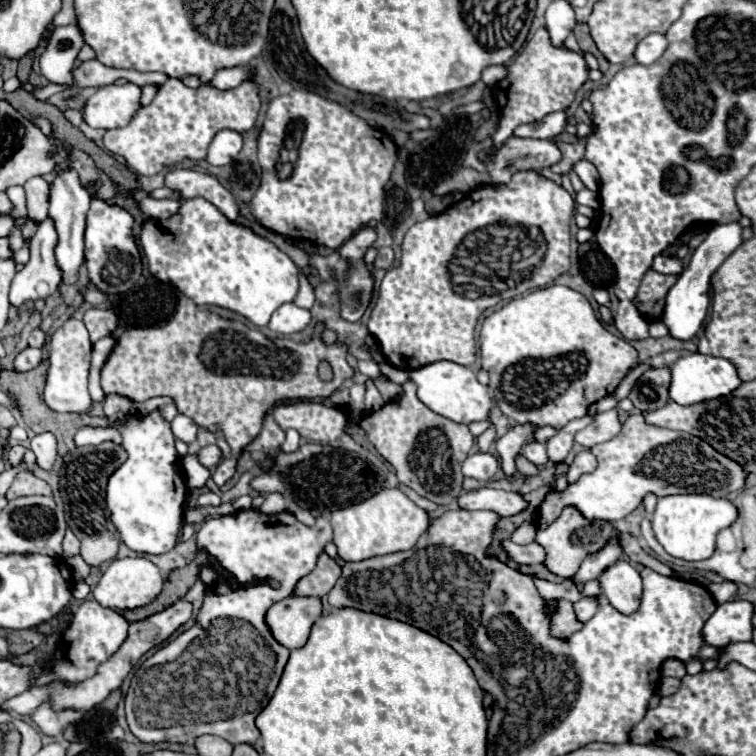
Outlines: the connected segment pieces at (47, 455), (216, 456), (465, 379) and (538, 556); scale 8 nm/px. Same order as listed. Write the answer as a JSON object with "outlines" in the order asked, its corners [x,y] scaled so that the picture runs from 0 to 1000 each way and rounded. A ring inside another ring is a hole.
{"outlines":[[[[53,573],[53,575],[45,575],[40,581],[40,594],[45,597],[48,602],[48,612],[58,620],[58,623],[69,623],[71,618],[71,610],[74,610],[74,581],[69,573]]],[[[275,589],[275,591],[270,591],[270,594],[265,594],[262,599],[259,599],[259,604],[262,604],[262,610],[270,615],[270,618],[286,618],[288,612],[291,612],[291,594],[286,591],[286,589]]],[[[579,478],[561,483],[558,488],[542,491],[542,501],[553,509],[553,525],[556,530],[569,538],[574,546],[598,554],[603,560],[624,560],[624,557],[638,557],[648,554],[651,549],[651,522],[643,509],[632,507],[630,496],[624,488],[598,480],[598,478]]],[[[667,716],[667,726],[675,731],[675,737],[688,745],[688,747],[709,747],[709,745],[717,745],[722,739],[722,729],[717,721],[712,721],[709,716],[690,724],[690,721],[683,721],[677,716]]]]}

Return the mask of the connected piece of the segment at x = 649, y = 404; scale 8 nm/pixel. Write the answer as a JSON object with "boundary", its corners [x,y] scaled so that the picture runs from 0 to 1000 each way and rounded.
{"boundary":[[[862,485],[836,512],[831,528],[847,544],[865,544],[881,536],[881,515],[886,509],[886,485]]]}

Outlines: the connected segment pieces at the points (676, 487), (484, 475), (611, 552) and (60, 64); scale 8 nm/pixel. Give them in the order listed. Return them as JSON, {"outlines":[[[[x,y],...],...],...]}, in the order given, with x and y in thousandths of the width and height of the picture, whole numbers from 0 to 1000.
{"outlines":[[[[849,549],[831,552],[812,581],[786,591],[786,602],[791,607],[786,626],[770,628],[759,642],[751,642],[746,652],[733,647],[722,655],[712,673],[714,700],[728,694],[749,668],[759,668],[775,687],[817,689],[833,681],[857,652],[865,652],[868,657],[926,652],[960,660],[981,647],[989,634],[989,623],[984,623],[981,615],[955,602],[934,583],[913,573],[854,562]]],[[[627,599],[611,612],[611,628],[624,631],[635,639],[651,636],[656,623],[659,623],[659,610],[648,599]]],[[[807,716],[807,721],[802,721],[802,726],[794,726],[791,731],[783,731],[780,737],[775,737],[775,742],[767,747],[767,753],[762,755],[762,761],[757,763],[757,769],[762,774],[772,774],[775,769],[791,766],[823,734],[825,734],[823,726],[817,726],[817,721],[812,721],[812,716]]],[[[103,33],[74,36],[63,52],[58,73],[53,75],[53,91],[58,102],[69,110],[93,112],[95,86],[108,60],[111,60],[111,52]]]]}

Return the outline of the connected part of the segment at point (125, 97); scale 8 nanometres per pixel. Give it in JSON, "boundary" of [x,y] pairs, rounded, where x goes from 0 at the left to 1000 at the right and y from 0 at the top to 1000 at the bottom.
{"boundary":[[[177,110],[132,115],[108,142],[108,155],[119,168],[153,171],[169,165],[172,155],[185,144],[188,118]]]}

